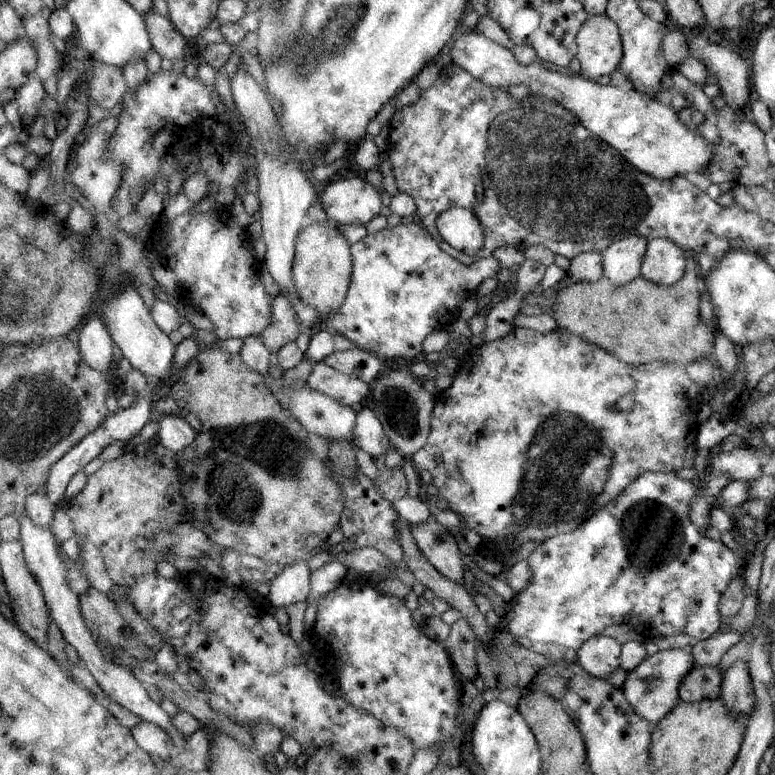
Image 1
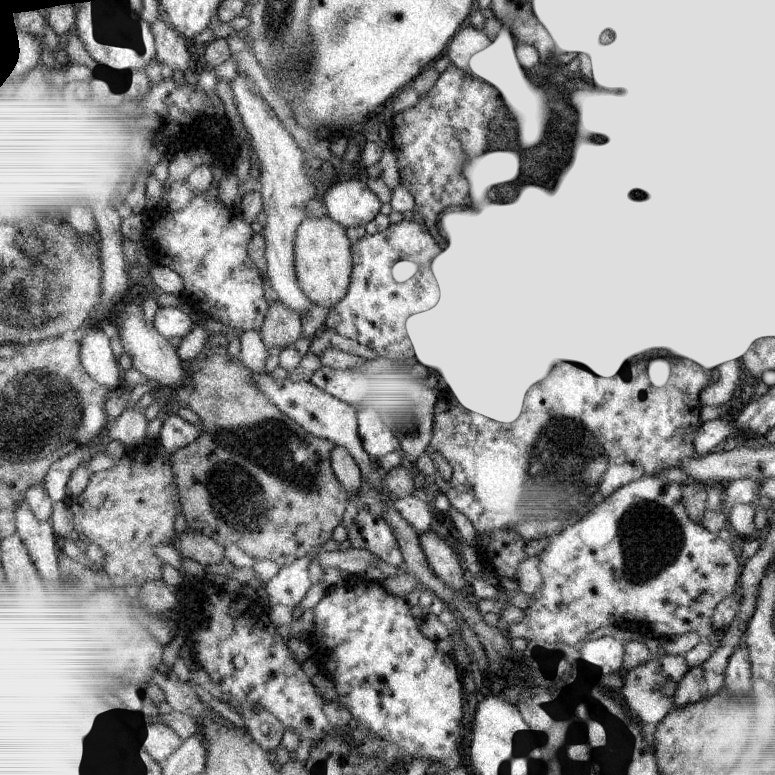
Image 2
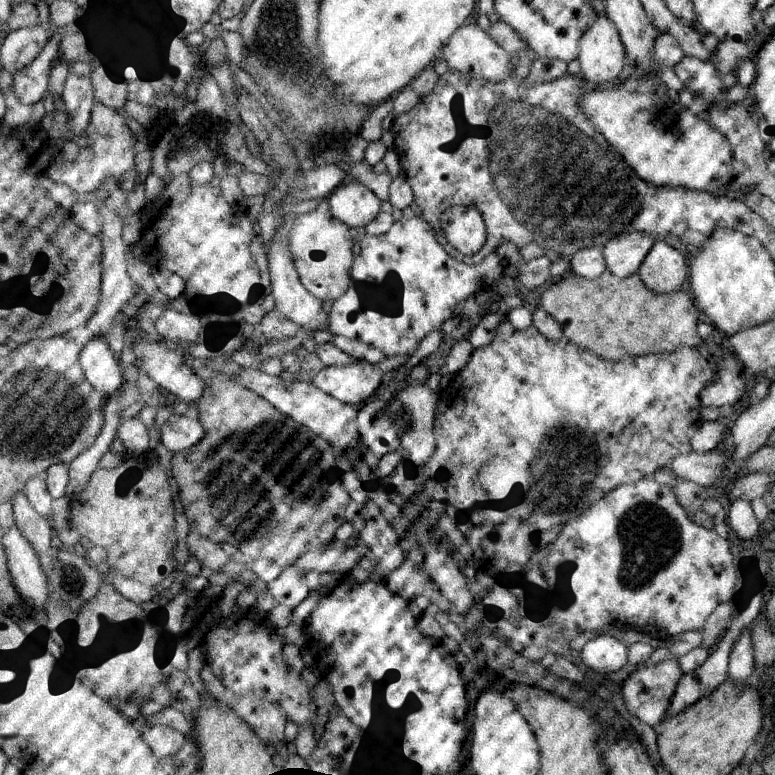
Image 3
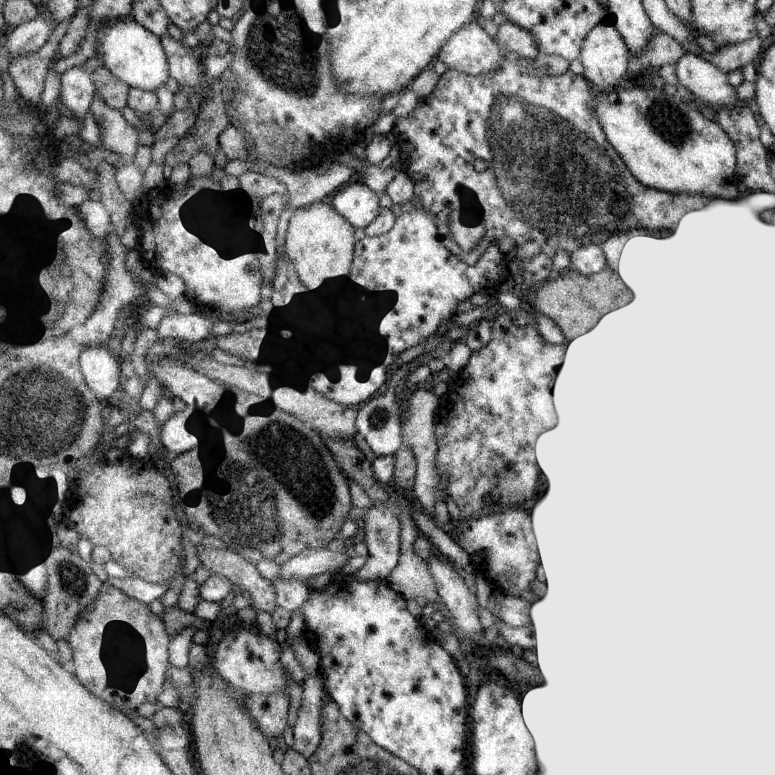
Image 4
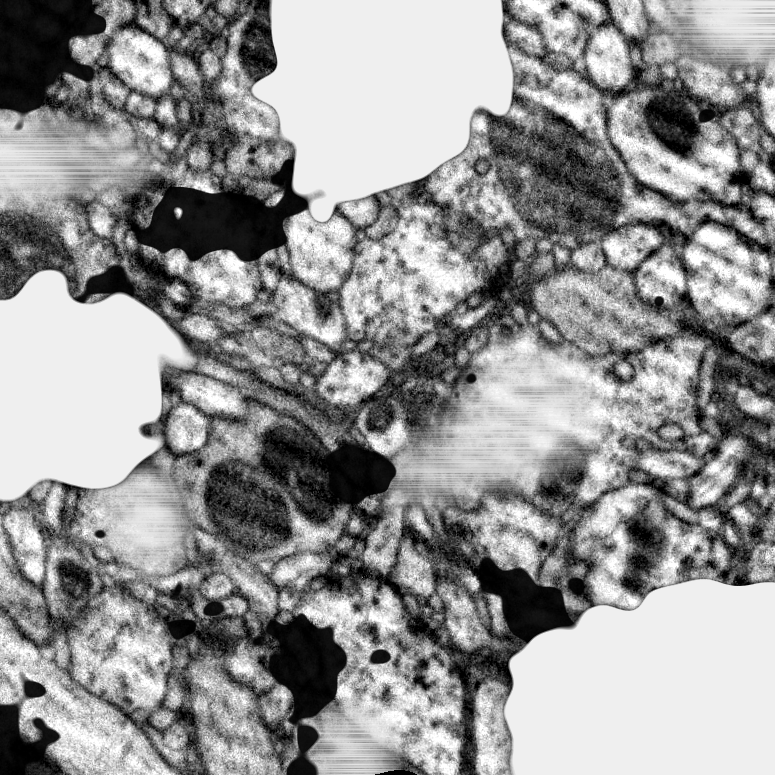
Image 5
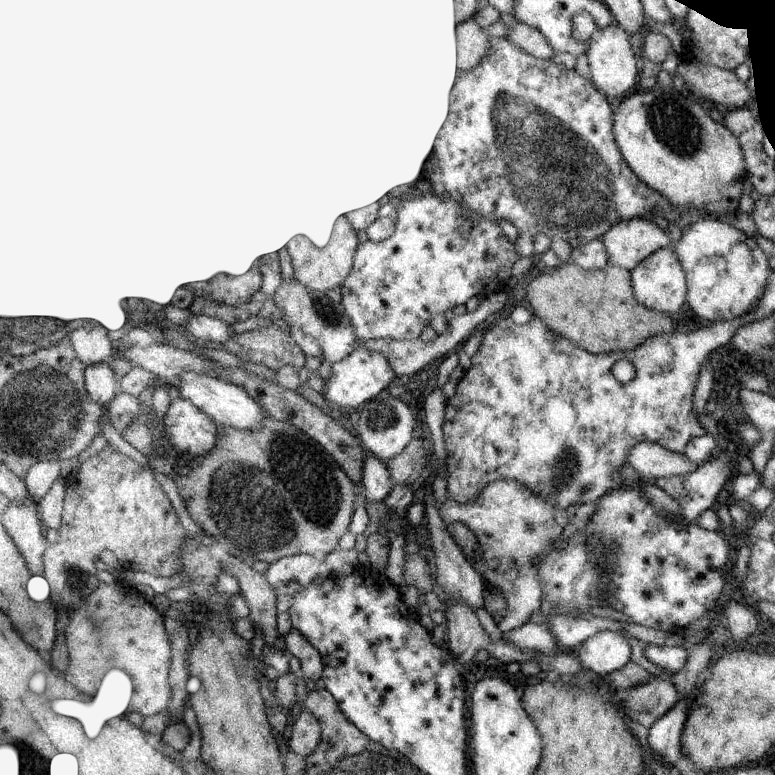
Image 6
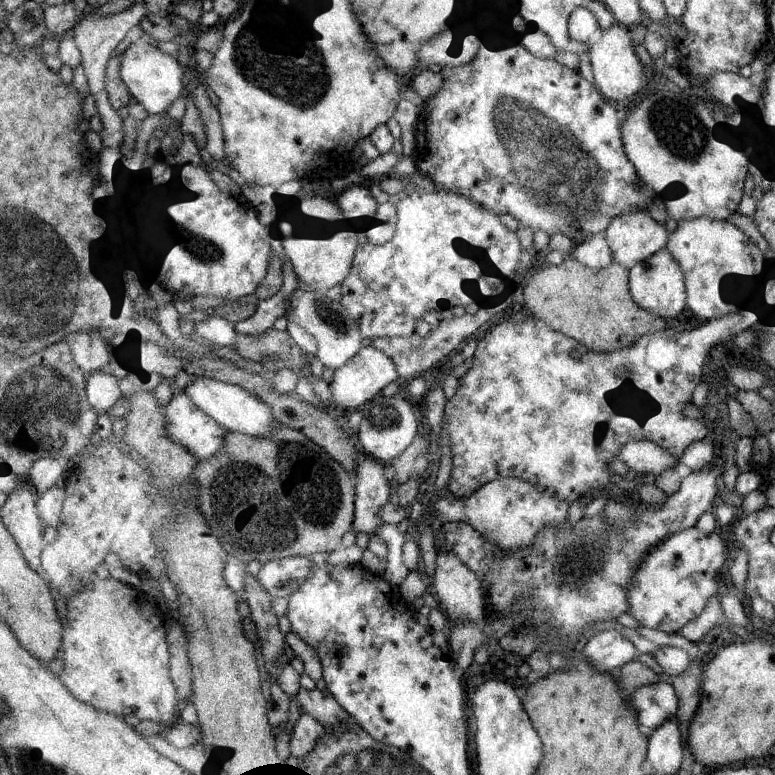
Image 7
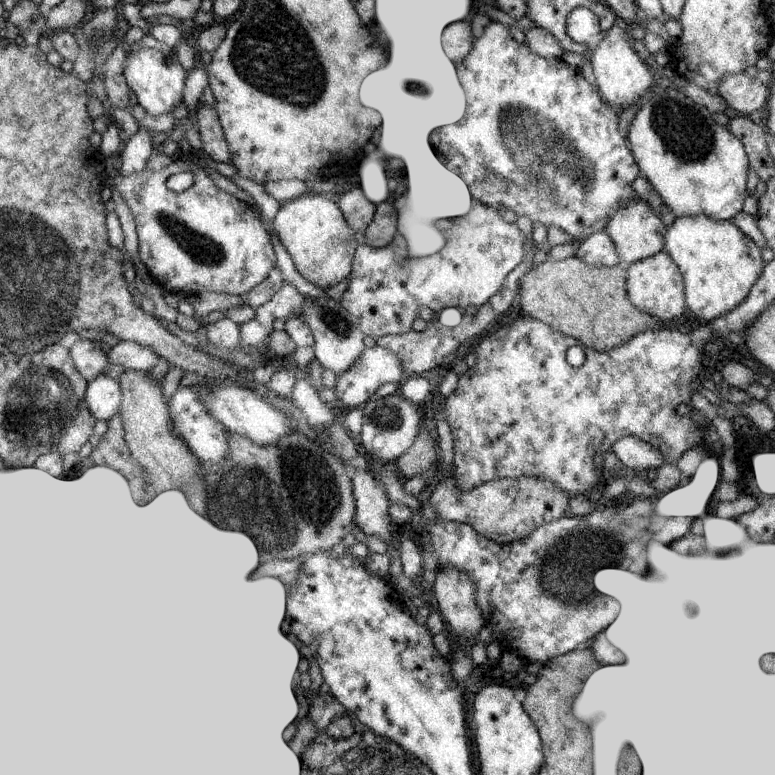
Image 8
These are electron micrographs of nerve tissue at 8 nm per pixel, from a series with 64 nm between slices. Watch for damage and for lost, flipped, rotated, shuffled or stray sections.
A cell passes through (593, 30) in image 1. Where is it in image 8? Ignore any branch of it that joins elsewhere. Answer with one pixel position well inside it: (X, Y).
(620, 75)

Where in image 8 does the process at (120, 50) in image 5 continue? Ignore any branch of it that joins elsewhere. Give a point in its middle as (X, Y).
(159, 81)

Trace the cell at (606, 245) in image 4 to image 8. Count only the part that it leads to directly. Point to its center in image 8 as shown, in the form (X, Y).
(639, 234)

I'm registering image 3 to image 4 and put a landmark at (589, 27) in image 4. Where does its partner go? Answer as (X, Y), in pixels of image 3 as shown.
(589, 27)

